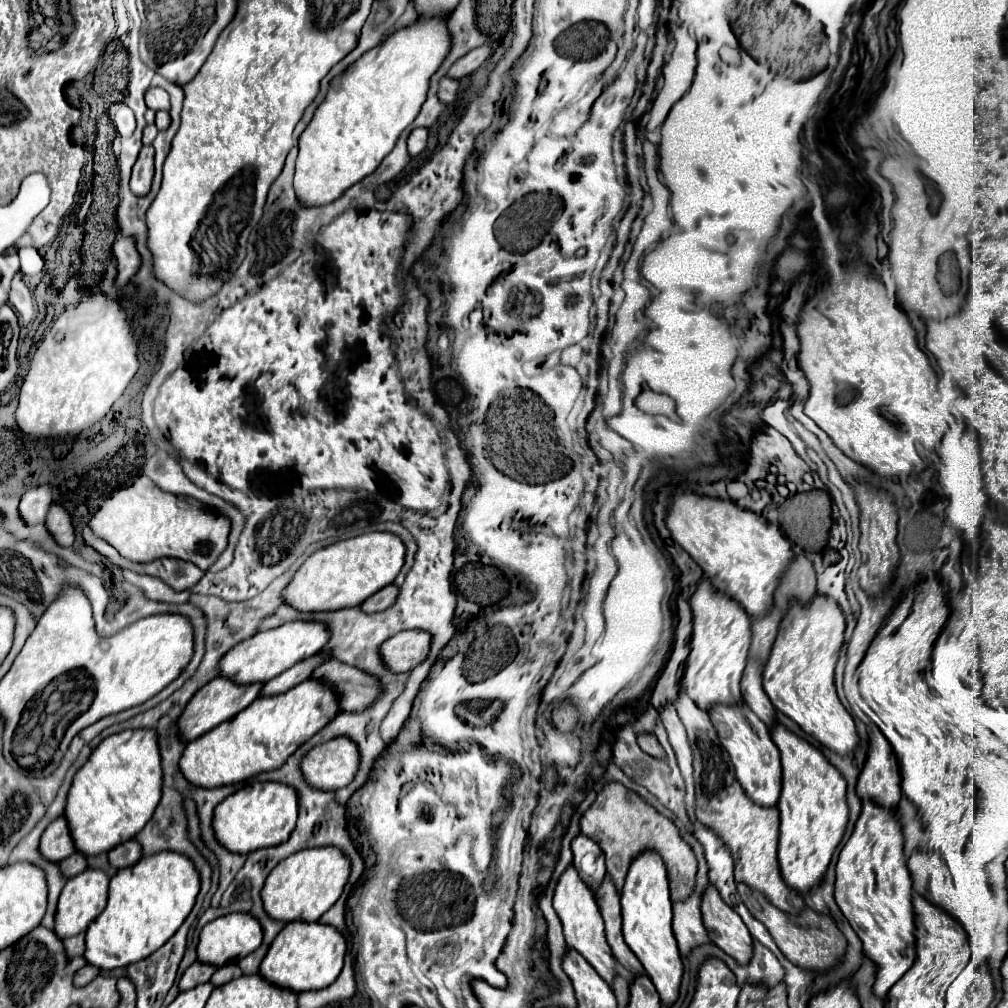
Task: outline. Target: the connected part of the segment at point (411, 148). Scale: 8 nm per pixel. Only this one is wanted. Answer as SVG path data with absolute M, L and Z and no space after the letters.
M414 128L412 134L408 136L408 154L418 156L426 148L426 138L428 138L426 128Z

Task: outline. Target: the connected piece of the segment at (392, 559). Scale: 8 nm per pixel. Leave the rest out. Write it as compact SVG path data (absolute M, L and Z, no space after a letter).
M368 532L314 552L282 590L284 604L298 612L332 612L360 606L368 596L392 584L404 564L404 544L390 532Z

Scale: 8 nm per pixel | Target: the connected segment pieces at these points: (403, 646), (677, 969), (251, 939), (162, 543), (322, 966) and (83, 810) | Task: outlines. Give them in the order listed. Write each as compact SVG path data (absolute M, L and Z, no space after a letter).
M422 630L398 632L380 646L380 658L384 666L396 674L410 672L424 660L424 656L428 656L430 640L430 634Z
M644 850L640 852L628 868L624 886L620 892L622 906L622 932L630 950L640 958L646 974L654 982L664 1004L672 1004L678 998L678 988L682 980L682 960L672 934L672 902L668 890L666 868L658 852Z
M228 914L208 922L196 946L198 962L210 966L224 966L236 962L260 946L260 924L246 914Z
M140 476L128 488L110 496L88 524L92 532L114 546L122 558L132 562L152 562L158 558L180 558L208 570L224 552L230 522L204 506L182 508L182 498L162 492L148 478Z
M290 922L280 930L280 934L270 944L264 960L260 962L258 974L270 984L284 990L292 990L292 992L320 990L336 980L336 974L340 974L342 970L344 954L346 954L346 940L332 926L318 924L318 922L312 924Z
M126 730L108 736L104 742L100 742L100 746L88 758L88 762L76 772L66 798L64 818L68 822L76 852L84 856L98 856L134 838L144 828L148 818L152 818L156 802L160 802L160 778L160 750L156 746L156 734L152 734L152 730Z

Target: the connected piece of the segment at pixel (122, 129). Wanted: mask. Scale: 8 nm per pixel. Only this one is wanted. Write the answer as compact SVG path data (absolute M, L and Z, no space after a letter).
M120 104L120 106L118 106L112 122L114 122L116 132L118 132L120 136L132 136L132 130L136 128L134 114L132 114L132 110L130 110L126 104Z

